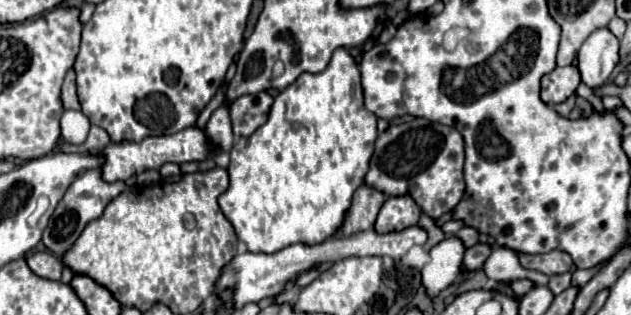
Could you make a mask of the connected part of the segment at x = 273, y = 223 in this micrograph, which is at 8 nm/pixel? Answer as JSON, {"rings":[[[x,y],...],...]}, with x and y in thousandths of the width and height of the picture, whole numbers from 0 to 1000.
{"rings":[[[534,156],[525,181],[525,200],[518,206],[515,225],[509,232],[480,232],[461,276],[448,283],[439,308],[436,308],[436,327],[429,340],[429,365],[423,378],[423,390],[404,416],[401,435],[391,435],[391,441],[376,441],[376,454],[366,467],[366,517],[363,517],[363,568],[366,568],[366,587],[363,600],[347,625],[347,657],[353,670],[353,683],[366,702],[372,740],[376,740],[376,759],[388,771],[391,797],[398,803],[439,803],[458,778],[468,778],[468,771],[480,771],[480,778],[502,778],[502,771],[512,771],[515,759],[534,746],[534,733],[540,727],[544,702],[547,702],[547,676],[553,670],[556,657],[556,625],[563,613],[563,600],[575,581],[575,562],[585,537],[585,505],[591,492],[591,454],[597,441],[597,371],[575,346],[575,283],[572,283],[572,251],[569,251],[569,219],[559,194],[559,181],[547,162],[547,156]]]}

